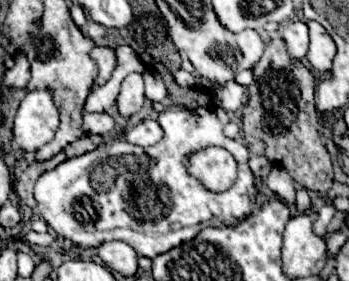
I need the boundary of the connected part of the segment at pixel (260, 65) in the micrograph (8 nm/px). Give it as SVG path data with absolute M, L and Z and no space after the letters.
M273 38L265 46L261 60L253 66L253 84L247 86L249 100L243 106L243 136L245 136L247 148L253 154L263 154L271 162L283 166L291 174L291 178L299 182L303 188L325 194L333 182L333 164L327 148L323 148L323 142L321 142L317 112L313 104L313 88L315 88L313 70L289 54L283 38Z

